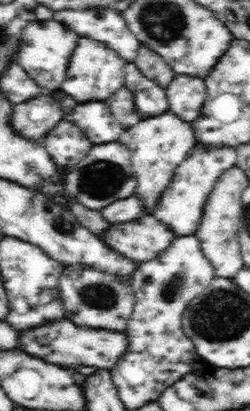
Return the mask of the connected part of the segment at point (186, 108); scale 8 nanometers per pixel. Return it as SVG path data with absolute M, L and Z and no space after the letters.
M176 75L165 92L169 110L190 123L200 115L207 96L205 80L188 75Z

